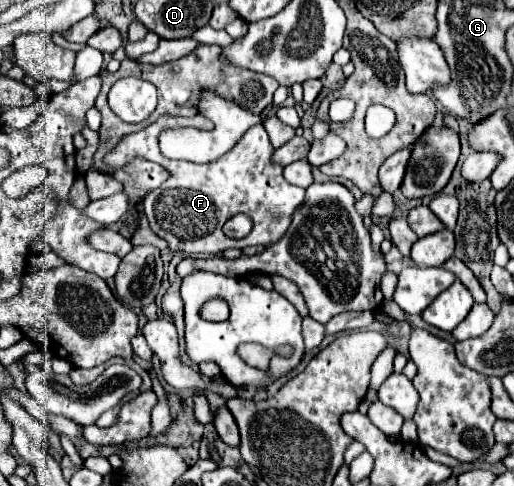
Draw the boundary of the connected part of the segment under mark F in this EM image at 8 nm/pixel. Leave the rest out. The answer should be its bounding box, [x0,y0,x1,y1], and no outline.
[103,116,305,254]

